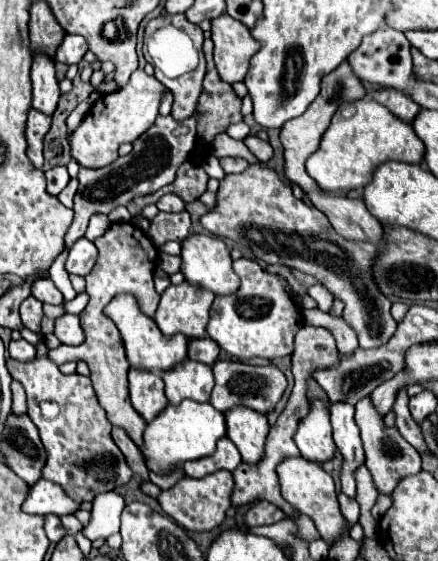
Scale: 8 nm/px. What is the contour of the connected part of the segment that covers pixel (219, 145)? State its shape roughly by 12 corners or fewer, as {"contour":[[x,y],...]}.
{"contour":[[226,133],[212,141],[212,155],[242,157],[258,163],[244,141],[236,141]]}

